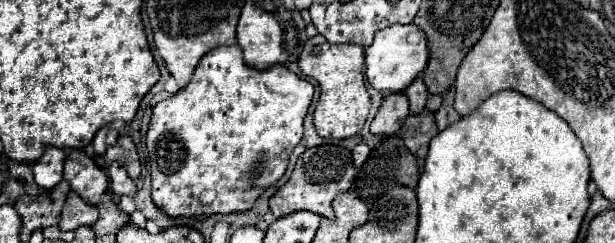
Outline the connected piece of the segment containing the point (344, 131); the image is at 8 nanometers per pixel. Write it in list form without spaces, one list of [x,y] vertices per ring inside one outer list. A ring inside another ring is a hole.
[[[322,35],[306,41],[304,51],[298,59],[298,67],[306,77],[312,77],[320,85],[320,99],[314,111],[314,127],[320,137],[346,139],[362,131],[368,111],[370,95],[364,81],[364,47],[360,45],[332,45]]]

